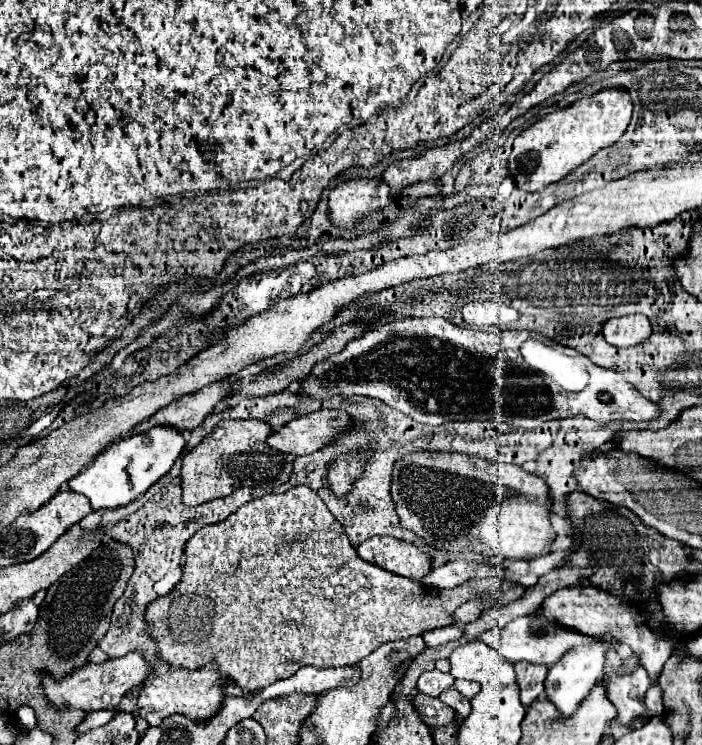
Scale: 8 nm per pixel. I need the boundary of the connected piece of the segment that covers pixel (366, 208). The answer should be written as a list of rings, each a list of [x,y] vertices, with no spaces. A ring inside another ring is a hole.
[[[381,178],[341,180],[329,192],[329,212],[335,226],[353,228],[367,212],[379,210],[389,202],[389,188]]]

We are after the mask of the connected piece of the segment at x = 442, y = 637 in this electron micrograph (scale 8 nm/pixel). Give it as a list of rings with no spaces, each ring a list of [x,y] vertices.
[[[445,626],[445,628],[433,630],[433,632],[425,632],[423,638],[425,638],[427,646],[439,646],[439,644],[445,644],[445,642],[453,640],[453,626]]]

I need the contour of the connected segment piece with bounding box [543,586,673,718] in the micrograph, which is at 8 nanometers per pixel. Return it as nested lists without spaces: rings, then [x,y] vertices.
[[[569,586],[569,588],[561,588],[557,592],[553,592],[551,596],[547,596],[543,600],[543,608],[545,608],[545,616],[557,620],[563,626],[569,626],[571,630],[577,630],[581,634],[589,634],[589,636],[603,636],[603,632],[615,632],[615,640],[619,640],[619,646],[627,646],[633,650],[635,656],[645,656],[647,660],[639,660],[641,666],[649,672],[649,678],[653,680],[651,688],[645,694],[645,704],[647,704],[647,714],[653,716],[661,716],[663,714],[663,690],[659,688],[659,674],[663,670],[663,664],[667,662],[673,644],[665,642],[665,640],[657,640],[657,636],[649,630],[649,626],[645,624],[645,620],[633,610],[633,608],[625,608],[625,606],[615,606],[619,604],[617,600],[613,600],[611,596],[607,596],[605,592],[591,588],[591,586]]]

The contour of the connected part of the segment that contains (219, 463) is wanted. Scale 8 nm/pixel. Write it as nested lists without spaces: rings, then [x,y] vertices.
[[[221,420],[213,432],[199,442],[199,446],[181,456],[179,478],[183,504],[199,506],[215,498],[225,498],[243,486],[261,486],[265,492],[277,492],[277,488],[289,480],[293,460],[265,444],[269,434],[271,426],[259,420]]]

